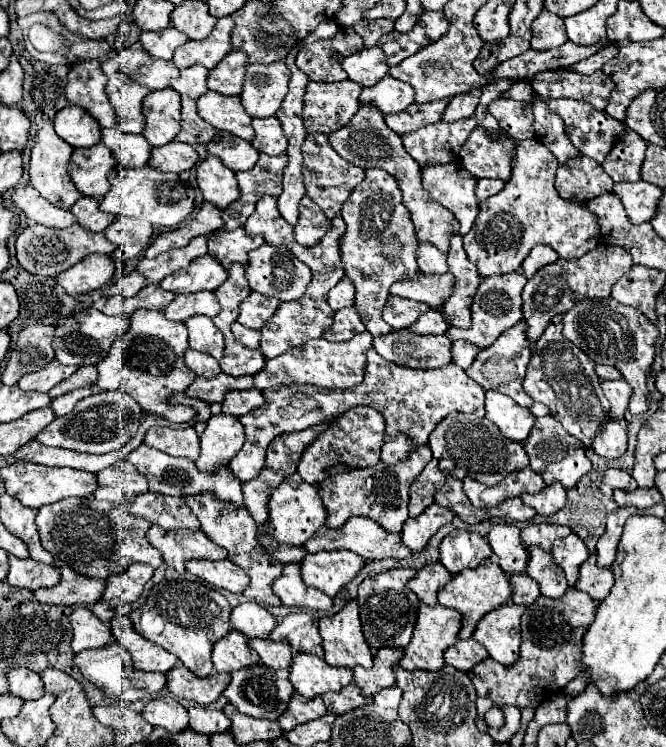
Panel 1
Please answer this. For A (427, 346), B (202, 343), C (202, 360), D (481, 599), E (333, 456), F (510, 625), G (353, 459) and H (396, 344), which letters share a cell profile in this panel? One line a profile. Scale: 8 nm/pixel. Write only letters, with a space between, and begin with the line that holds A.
A H
B
C
D
E G
F

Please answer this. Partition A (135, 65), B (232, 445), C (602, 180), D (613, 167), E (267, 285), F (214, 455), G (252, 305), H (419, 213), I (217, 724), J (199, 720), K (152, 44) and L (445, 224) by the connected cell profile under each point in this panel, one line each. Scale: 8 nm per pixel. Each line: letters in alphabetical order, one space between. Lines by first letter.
A
B F
C
D
E
G
H L
I J
K

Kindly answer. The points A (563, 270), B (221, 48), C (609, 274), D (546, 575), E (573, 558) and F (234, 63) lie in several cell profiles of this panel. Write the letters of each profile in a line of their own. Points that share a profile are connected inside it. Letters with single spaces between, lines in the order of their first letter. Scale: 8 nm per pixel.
A C
B
D
E
F

